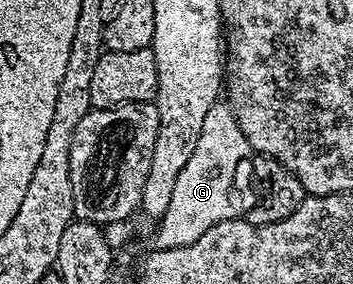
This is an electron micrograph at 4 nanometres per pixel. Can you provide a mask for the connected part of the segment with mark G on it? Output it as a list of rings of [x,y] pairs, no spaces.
[[[221,99],[210,107],[206,119],[202,122],[202,135],[198,139],[198,147],[194,147],[194,155],[182,167],[182,175],[178,175],[178,183],[174,186],[174,196],[170,198],[170,207],[166,207],[166,215],[158,219],[160,225],[156,229],[157,249],[173,249],[192,245],[210,227],[223,221],[233,220],[232,197],[228,192],[236,181],[236,172],[240,164],[250,157],[248,140],[242,135],[242,127],[238,127],[238,119],[234,119],[234,111],[227,100]]]

